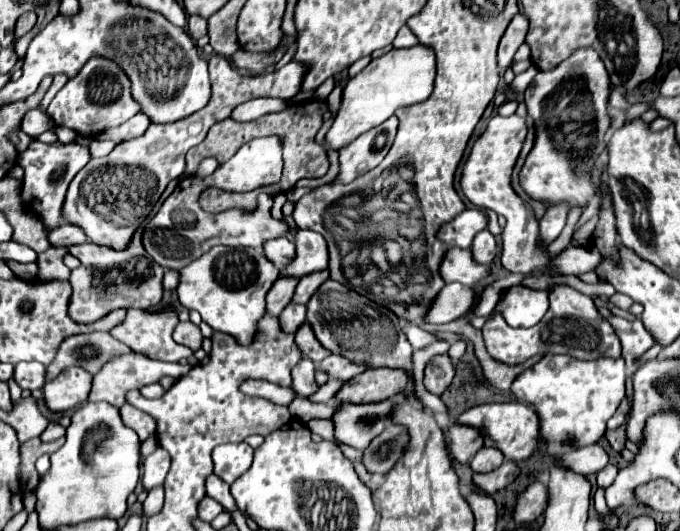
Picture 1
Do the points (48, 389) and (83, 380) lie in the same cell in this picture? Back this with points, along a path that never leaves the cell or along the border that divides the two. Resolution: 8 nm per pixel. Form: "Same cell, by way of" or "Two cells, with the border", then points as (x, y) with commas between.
Same cell, by way of (67, 389)

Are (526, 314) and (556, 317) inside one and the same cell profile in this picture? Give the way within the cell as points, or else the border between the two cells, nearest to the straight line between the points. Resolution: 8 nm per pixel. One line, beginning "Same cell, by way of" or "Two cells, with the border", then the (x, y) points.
Two cells, with the border (495, 312), (499, 312), (501, 316), (504, 316), (506, 323), (510, 327), (533, 327), (548, 312), (550, 290)

